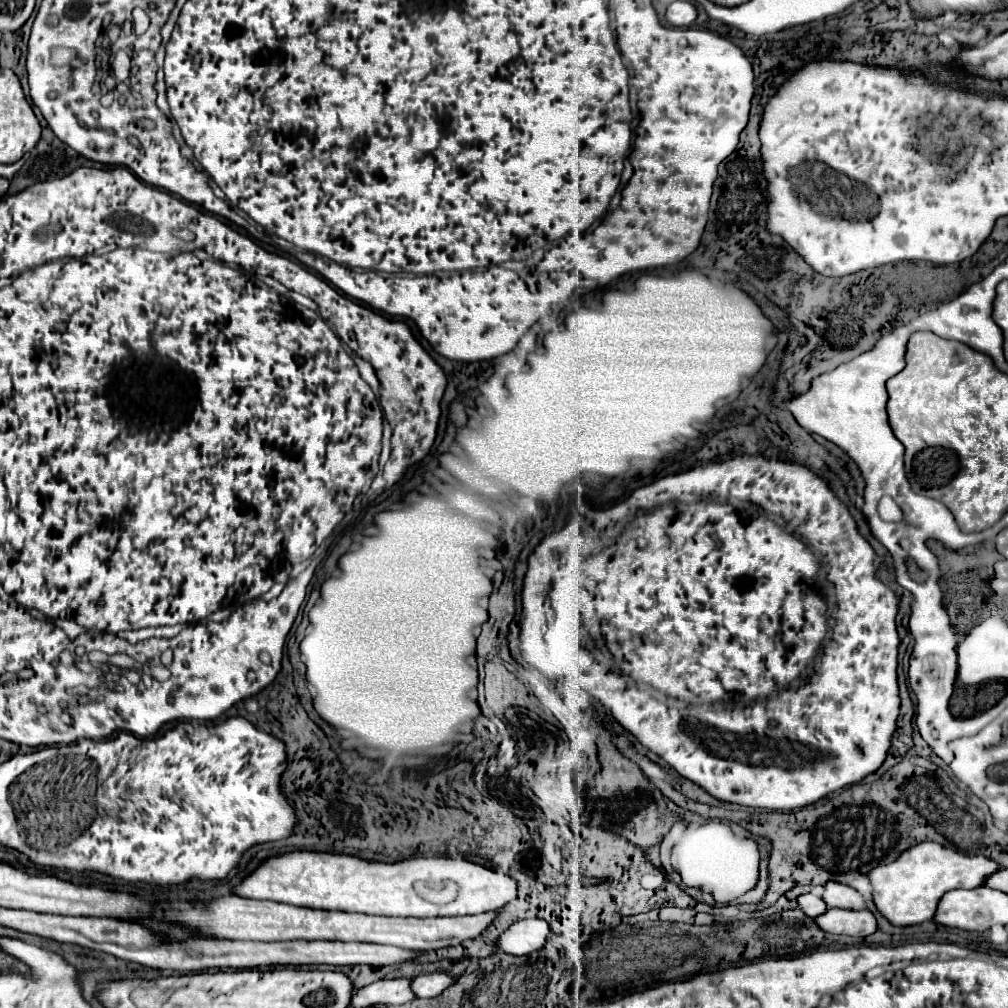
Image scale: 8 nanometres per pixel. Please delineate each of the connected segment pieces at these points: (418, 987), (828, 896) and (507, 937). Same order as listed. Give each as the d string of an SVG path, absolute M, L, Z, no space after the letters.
M434 972L434 974L422 974L412 980L412 990L418 998L436 998L440 996L448 986L452 986L456 980L450 974Z
M828 882L824 886L824 896L822 900L828 904L828 908L848 908L848 910L862 910L866 908L864 898L858 890L840 884L840 882Z
M520 920L512 924L500 938L498 938L498 948L502 952L514 954L514 956L526 956L536 950L542 950L546 946L548 936L552 934L550 926L540 920Z

